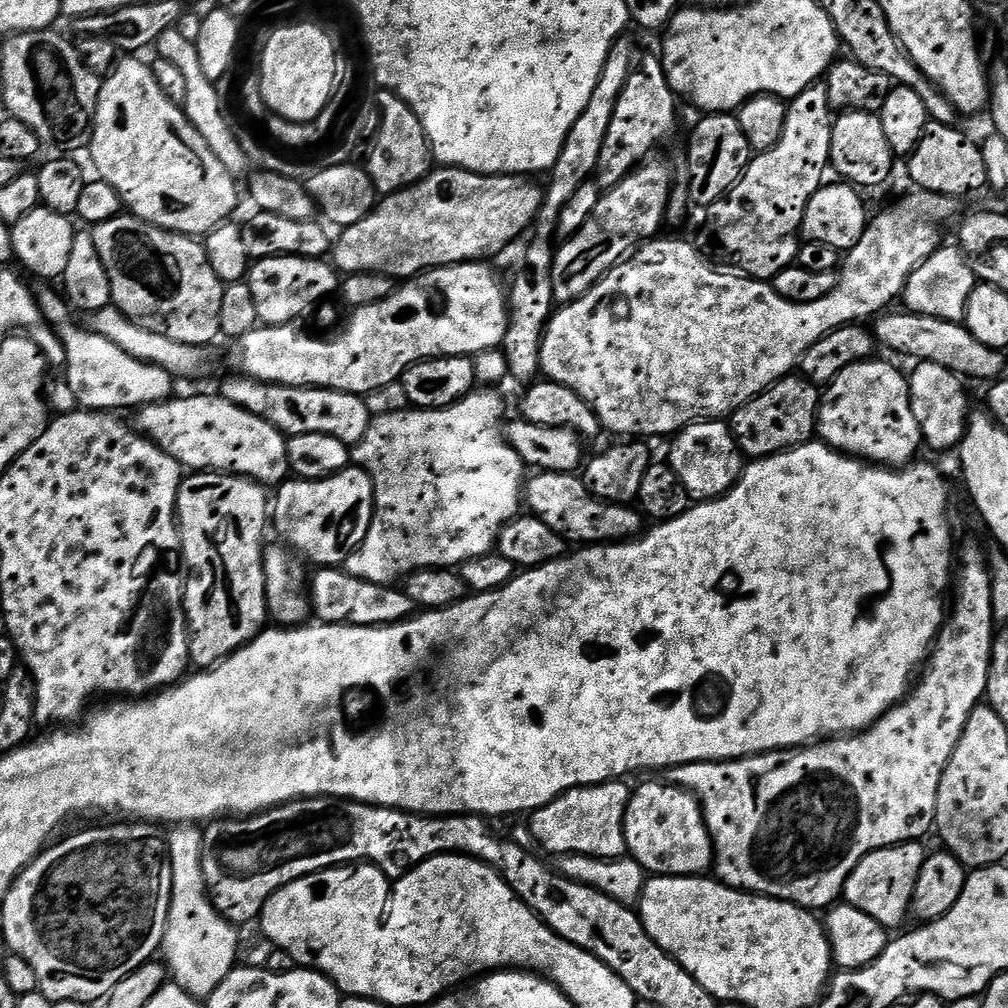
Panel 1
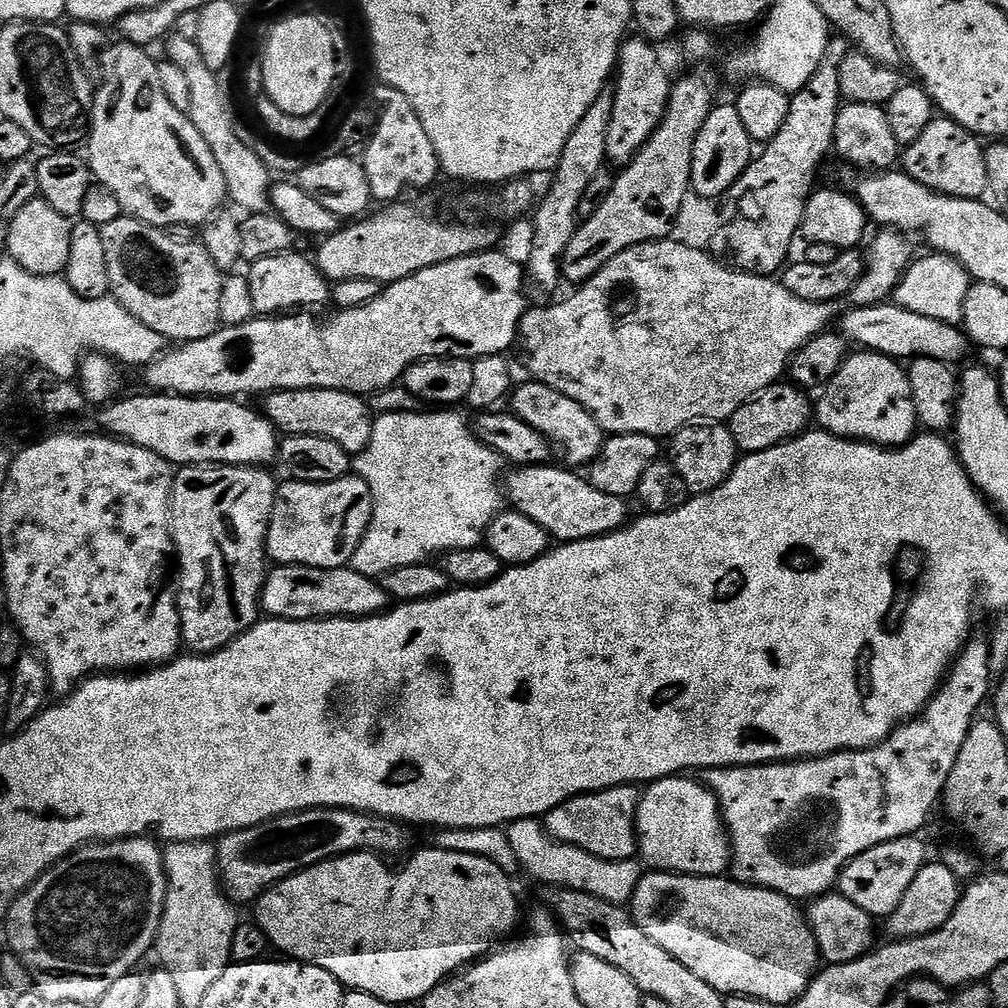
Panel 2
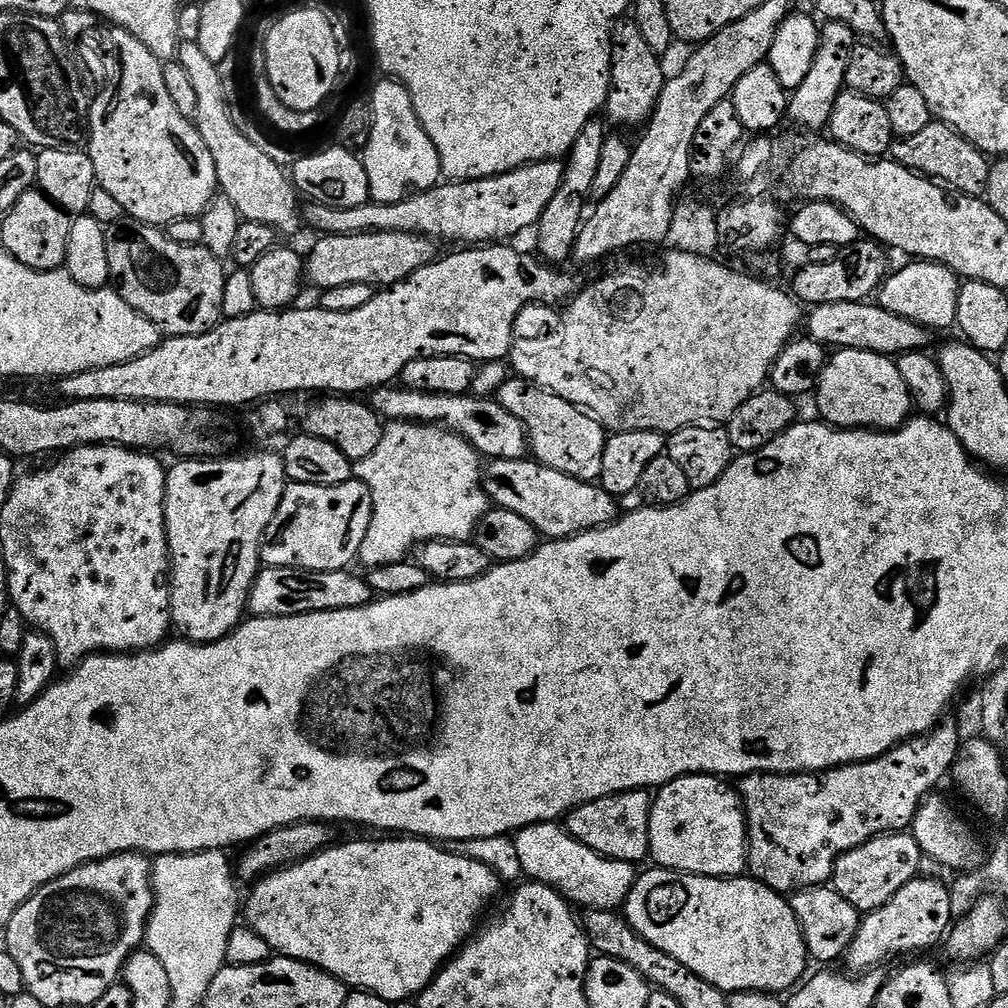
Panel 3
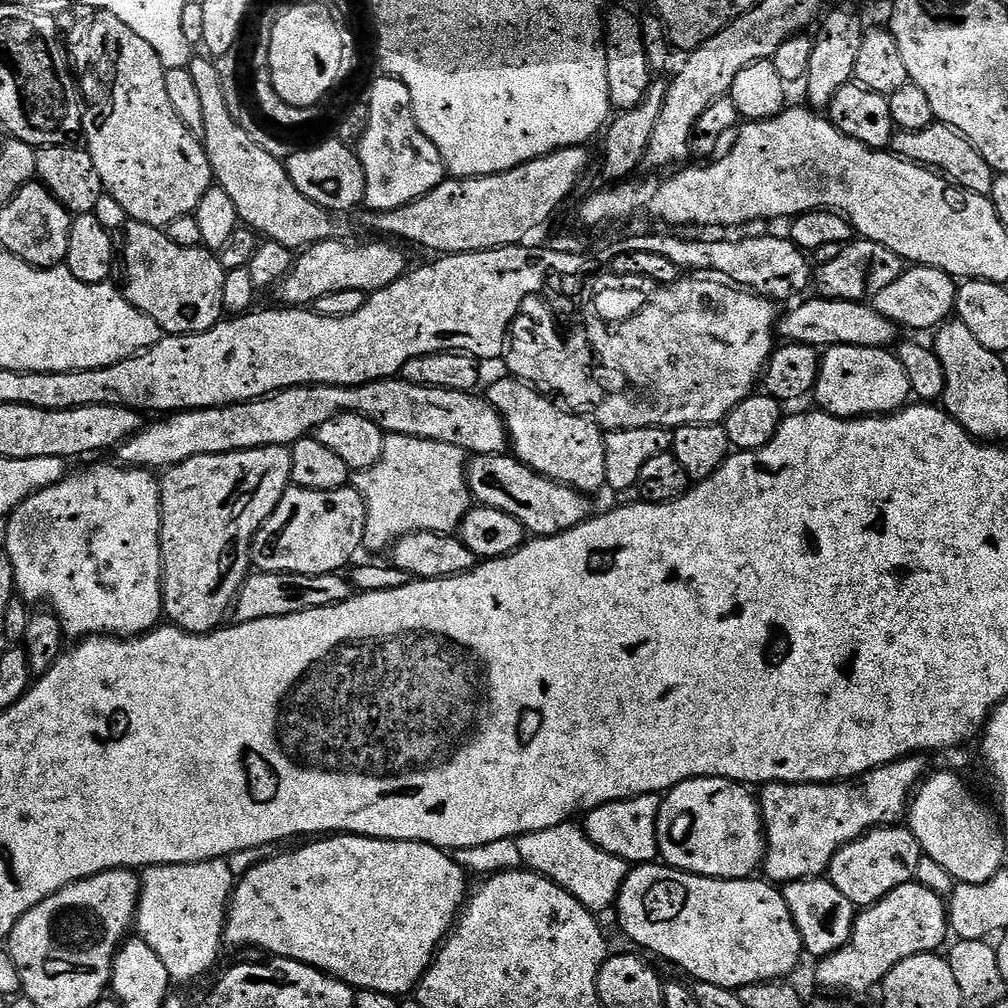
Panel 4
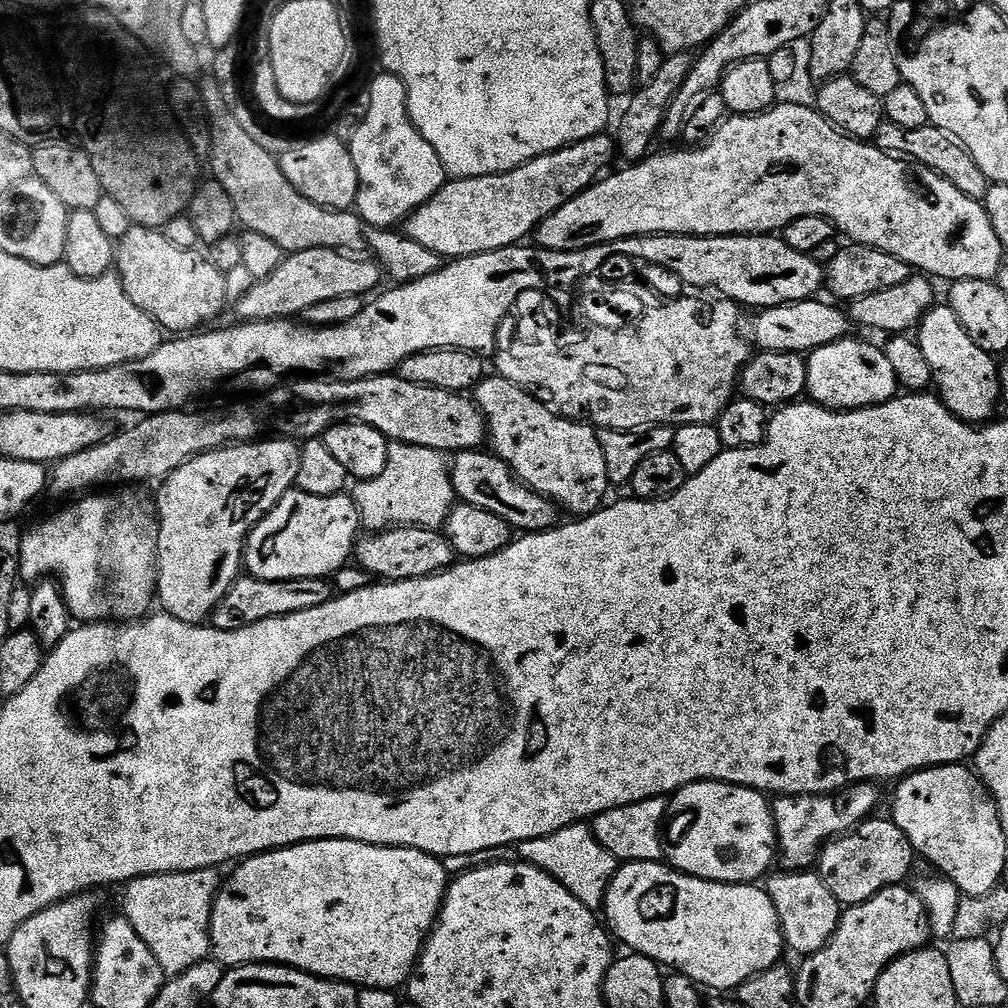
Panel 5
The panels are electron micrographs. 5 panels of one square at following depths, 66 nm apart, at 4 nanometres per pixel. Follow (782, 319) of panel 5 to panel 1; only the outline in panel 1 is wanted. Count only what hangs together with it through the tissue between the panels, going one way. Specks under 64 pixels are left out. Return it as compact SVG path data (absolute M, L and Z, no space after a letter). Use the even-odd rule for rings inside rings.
M907 310L899 311L889 311L875 321L875 324L877 323L876 328L874 327L875 339L879 343L881 340L890 351L913 356L913 361L916 362L946 366L946 370L955 372L961 378L969 376L972 380L992 382L1005 375L1005 353L998 348L982 346L982 342L978 342L978 338L974 338L974 334L970 334L970 330L964 327L963 323L920 316L916 312Z

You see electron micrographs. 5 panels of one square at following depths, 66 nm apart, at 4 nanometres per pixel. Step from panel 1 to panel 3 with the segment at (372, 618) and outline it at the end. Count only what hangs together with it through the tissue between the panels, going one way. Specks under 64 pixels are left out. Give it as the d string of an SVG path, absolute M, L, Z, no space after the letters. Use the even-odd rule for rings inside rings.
M261 567L248 591L248 612L253 617L301 616L315 612L333 612L334 610L354 610L374 599L372 587L363 575L355 576L352 570L302 570L301 568Z

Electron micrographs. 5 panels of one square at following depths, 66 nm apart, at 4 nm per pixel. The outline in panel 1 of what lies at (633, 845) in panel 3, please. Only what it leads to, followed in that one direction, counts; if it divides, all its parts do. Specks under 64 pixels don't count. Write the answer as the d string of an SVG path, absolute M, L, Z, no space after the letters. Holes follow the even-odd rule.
M611 780L589 788L564 792L554 802L531 813L533 841L541 844L556 858L562 856L593 856L596 860L619 860L628 851L624 819L630 788L624 780Z

